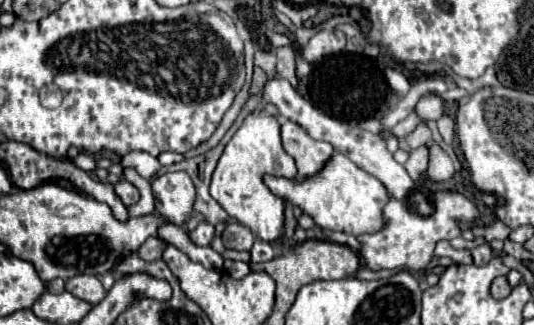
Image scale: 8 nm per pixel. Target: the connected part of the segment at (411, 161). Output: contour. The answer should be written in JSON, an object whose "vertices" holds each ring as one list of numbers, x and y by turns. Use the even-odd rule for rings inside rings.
{"vertices":[[425,145,419,147,419,149,415,149,415,151,409,155,409,159,407,159,407,163,405,163,405,169,409,171,409,175,411,175,413,179,421,179,423,169,427,169,427,157,429,157,429,149,427,149]]}

